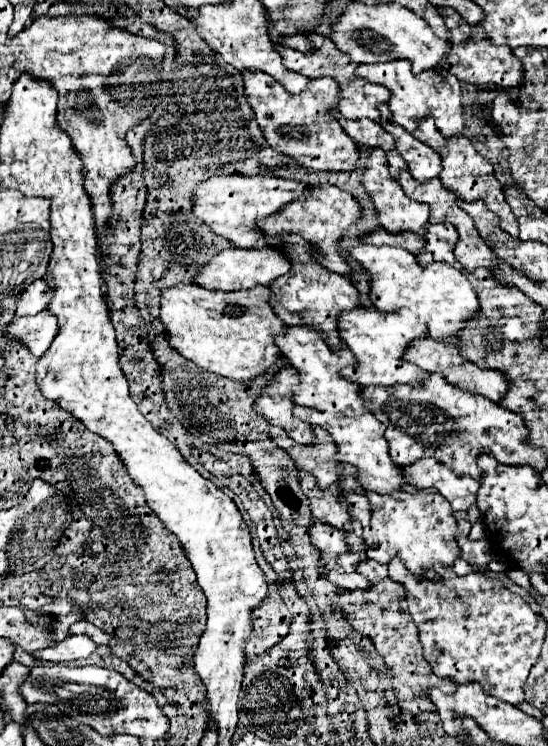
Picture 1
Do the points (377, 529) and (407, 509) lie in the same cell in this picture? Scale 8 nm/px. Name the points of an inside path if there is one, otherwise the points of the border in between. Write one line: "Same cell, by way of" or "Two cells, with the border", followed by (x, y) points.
Same cell, by way of (395, 526)

